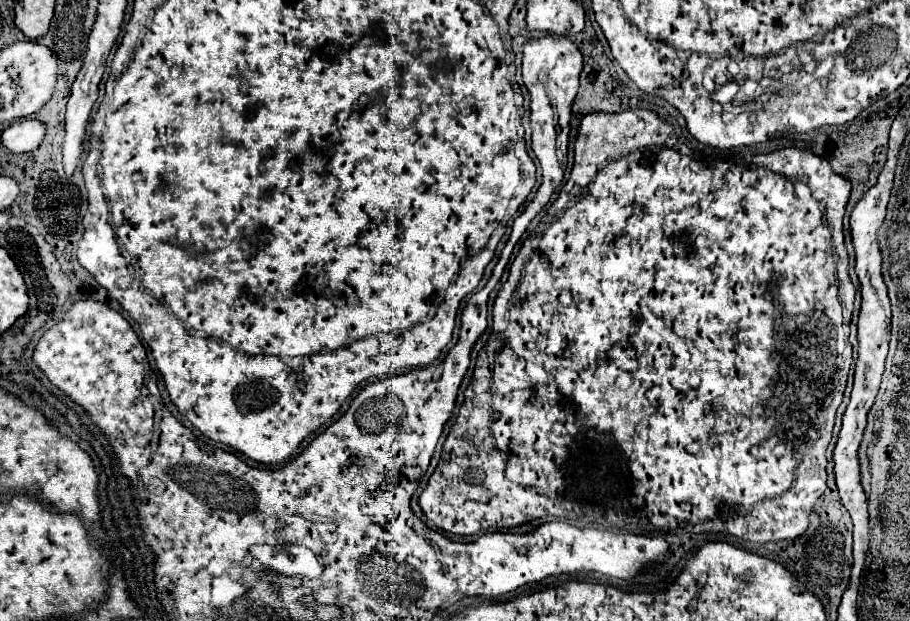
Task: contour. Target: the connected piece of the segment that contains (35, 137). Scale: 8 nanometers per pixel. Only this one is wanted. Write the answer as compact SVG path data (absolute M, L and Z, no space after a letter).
M23 119L9 125L1 133L1 143L13 153L27 153L39 147L45 135L45 125L35 119Z

